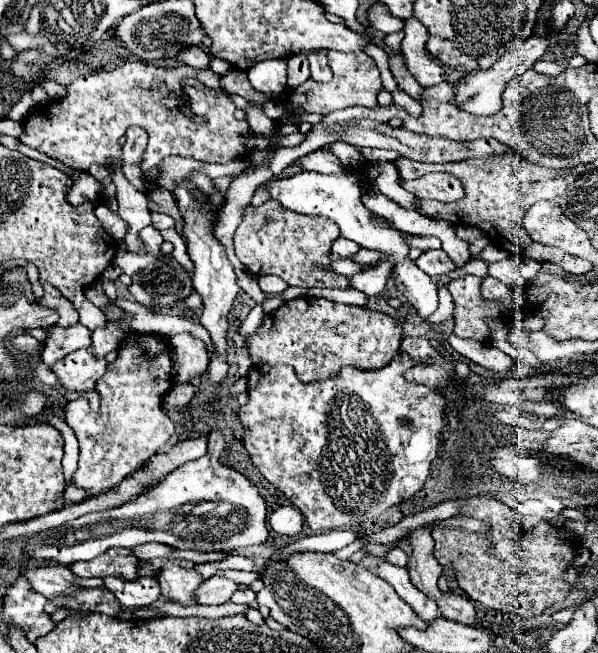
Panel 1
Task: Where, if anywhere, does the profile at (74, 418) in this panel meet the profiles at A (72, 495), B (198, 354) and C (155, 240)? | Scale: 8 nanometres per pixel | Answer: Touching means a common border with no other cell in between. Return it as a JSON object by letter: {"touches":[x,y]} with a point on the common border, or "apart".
{"A":{"touches":[80,488]},"B":{"touches":[171,360]},"C":"apart"}

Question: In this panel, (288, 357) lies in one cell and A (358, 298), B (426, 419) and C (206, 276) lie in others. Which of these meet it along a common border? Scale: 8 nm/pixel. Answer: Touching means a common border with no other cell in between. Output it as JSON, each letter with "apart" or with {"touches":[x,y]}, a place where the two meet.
{"A":{"touches":[335,301]},"B":{"touches":[329,375]},"C":"apart"}

